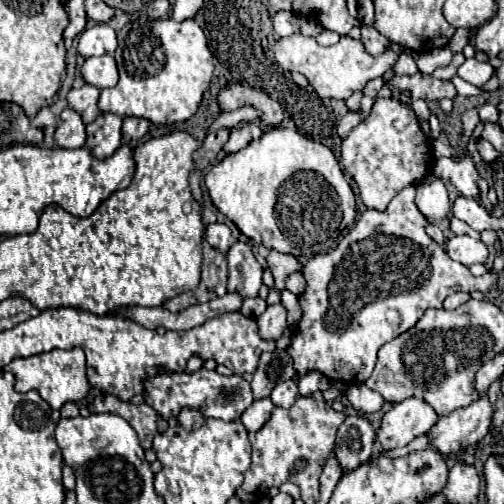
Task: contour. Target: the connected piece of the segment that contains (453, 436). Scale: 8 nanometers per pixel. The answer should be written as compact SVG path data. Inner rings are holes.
M484 393L468 407L440 417L438 423L430 429L432 449L448 455L476 445L488 433L492 425L492 415L492 403Z

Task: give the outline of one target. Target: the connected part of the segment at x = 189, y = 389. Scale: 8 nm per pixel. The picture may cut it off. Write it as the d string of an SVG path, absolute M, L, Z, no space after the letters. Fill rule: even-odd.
M200 369L192 375L164 371L158 377L144 381L144 395L146 395L146 403L152 405L158 411L158 415L162 415L164 419L176 417L184 407L194 407L194 409L200 409L204 413L204 417L234 421L254 401L250 383L244 381L240 375L224 377L224 375L218 375L216 371L208 371L208 369Z

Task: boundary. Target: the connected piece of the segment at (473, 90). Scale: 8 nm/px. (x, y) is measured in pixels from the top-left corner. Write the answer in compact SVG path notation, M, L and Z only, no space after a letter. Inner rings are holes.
M455 75L451 79L451 82L456 87L456 91L457 91L458 95L473 96L473 95L479 95L479 94L484 92L480 88L478 88L478 87L464 81L458 75Z

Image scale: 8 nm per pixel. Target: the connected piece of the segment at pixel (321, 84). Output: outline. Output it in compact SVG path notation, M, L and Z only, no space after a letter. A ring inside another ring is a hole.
M292 35L292 37L284 37L280 41L274 43L274 55L276 61L290 73L298 71L302 73L308 83L314 87L314 91L320 97L328 97L328 99L346 99L352 95L352 91L364 89L364 85L370 79L382 77L388 69L392 69L398 61L398 53L386 49L382 55L374 57L364 49L362 41L356 41L348 35L340 37L340 41L336 45L330 47L320 47L316 43L314 37L304 37L304 35Z

